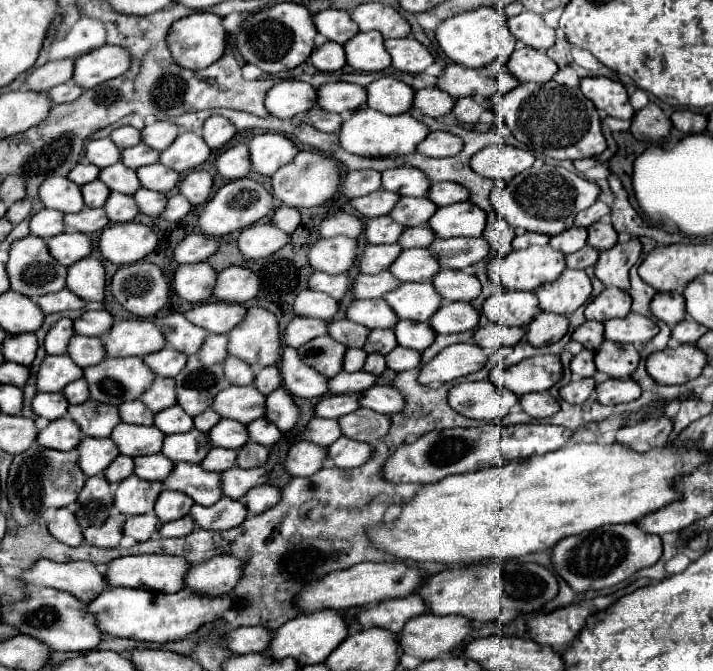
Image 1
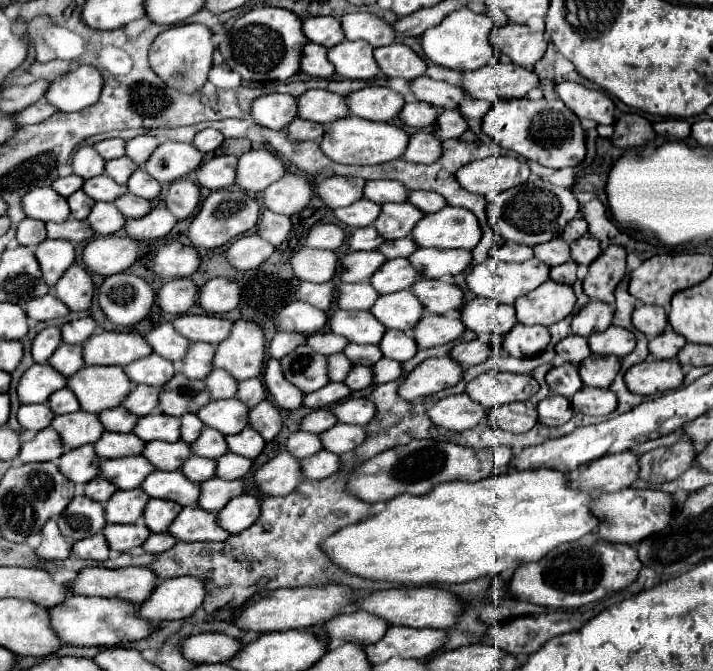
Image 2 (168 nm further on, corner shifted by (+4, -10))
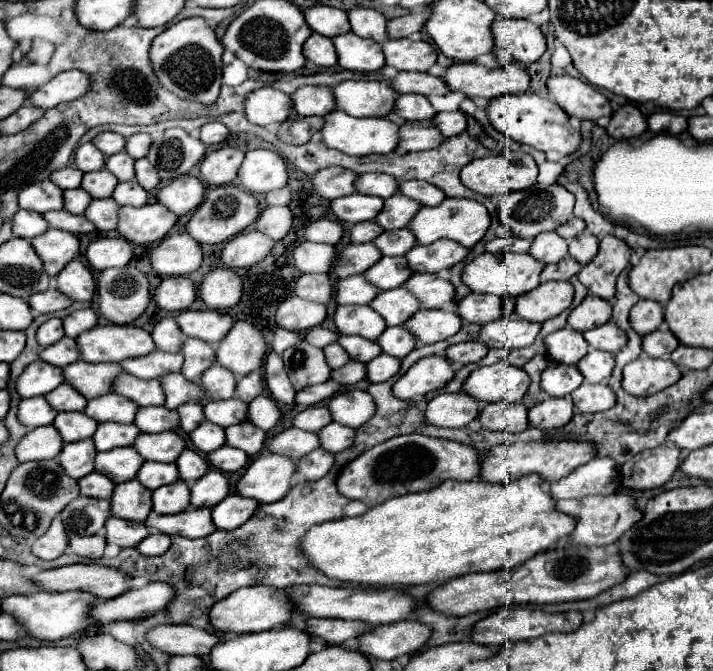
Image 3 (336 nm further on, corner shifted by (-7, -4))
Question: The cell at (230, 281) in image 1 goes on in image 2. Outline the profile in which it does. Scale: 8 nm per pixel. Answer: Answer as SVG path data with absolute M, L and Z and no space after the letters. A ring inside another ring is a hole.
M225 277L209 279L199 289L199 305L209 315L221 315L239 305L239 287L235 281L229 281Z

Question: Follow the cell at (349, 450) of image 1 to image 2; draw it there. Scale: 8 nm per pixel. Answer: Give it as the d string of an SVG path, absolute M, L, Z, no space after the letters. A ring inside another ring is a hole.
M319 451L317 455L311 455L301 461L301 473L305 479L319 481L329 475L333 475L339 469L339 457L331 451Z

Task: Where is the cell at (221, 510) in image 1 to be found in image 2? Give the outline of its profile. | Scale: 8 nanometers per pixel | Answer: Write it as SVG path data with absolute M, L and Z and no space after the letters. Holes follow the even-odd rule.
M183 507L183 511L167 527L167 533L177 541L223 541L229 537L217 525L215 515L201 507Z

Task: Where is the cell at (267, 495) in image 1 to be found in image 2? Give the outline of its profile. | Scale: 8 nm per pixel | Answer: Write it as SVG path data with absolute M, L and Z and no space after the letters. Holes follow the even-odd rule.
M239 495L239 497L233 497L217 513L217 523L229 535L235 535L235 533L241 533L245 527L249 527L257 519L257 515L259 515L259 501L251 495Z

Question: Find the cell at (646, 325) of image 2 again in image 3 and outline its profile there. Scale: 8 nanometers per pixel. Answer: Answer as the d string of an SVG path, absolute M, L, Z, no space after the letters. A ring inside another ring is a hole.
M640 299L630 311L630 323L640 335L648 335L664 323L664 309L656 301Z

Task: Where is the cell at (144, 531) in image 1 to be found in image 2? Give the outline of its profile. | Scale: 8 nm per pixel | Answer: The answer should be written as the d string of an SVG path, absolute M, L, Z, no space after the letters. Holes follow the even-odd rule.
M141 523L135 525L105 525L103 529L107 545L113 551L129 551L133 547L141 547L145 543L145 539L149 537L149 529Z

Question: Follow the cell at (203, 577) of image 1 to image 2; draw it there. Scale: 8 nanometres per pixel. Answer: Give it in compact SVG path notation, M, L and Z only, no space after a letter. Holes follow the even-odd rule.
M175 577L161 581L137 607L137 615L147 621L187 619L205 599L205 587L193 577Z

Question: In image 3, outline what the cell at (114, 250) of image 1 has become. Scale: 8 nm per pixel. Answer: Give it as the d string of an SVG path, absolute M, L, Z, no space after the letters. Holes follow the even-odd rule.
M102 237L88 245L86 259L90 267L98 271L108 267L126 267L132 259L132 245L124 237Z

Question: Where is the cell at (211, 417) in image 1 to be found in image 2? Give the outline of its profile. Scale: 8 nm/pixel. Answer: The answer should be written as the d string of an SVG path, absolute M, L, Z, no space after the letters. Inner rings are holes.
M183 415L181 417L181 439L185 443L193 443L197 439L197 435L201 433L203 423L199 421L197 415Z

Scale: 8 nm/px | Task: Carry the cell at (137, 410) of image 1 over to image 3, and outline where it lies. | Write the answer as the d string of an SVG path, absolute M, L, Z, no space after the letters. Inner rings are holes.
M108 393L104 397L98 397L96 401L88 401L86 409L88 417L94 417L98 423L114 421L114 423L134 423L138 405L134 401L128 401L126 397L120 397L118 393Z

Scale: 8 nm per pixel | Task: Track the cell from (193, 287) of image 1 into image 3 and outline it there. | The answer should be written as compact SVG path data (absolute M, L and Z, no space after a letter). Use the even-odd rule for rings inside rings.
M166 277L154 291L154 301L166 311L184 311L196 299L196 287L188 277Z

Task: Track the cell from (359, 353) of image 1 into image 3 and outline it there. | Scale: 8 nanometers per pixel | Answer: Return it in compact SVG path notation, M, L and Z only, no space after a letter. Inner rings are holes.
M328 345L324 347L324 355L326 355L326 361L332 369L340 369L340 365L346 365L350 361L348 353L344 351L342 345Z

